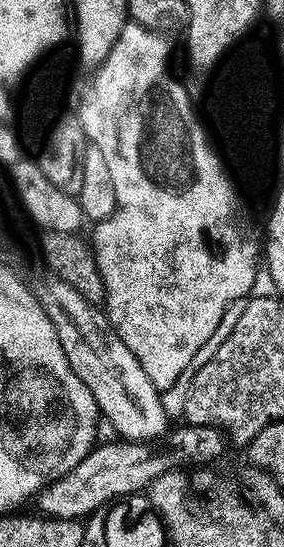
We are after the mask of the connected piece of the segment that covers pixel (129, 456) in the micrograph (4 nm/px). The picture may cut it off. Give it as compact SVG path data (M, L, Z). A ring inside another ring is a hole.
M181 435L174 443L178 455L160 455L153 446L143 445L138 441L117 441L118 443L102 443L99 447L91 446L80 465L38 492L37 510L51 519L81 520L101 512L107 504L121 499L123 495L145 492L150 482L162 475L162 467L166 467L166 463L182 459L182 451L186 451L186 439L190 439L190 435Z

